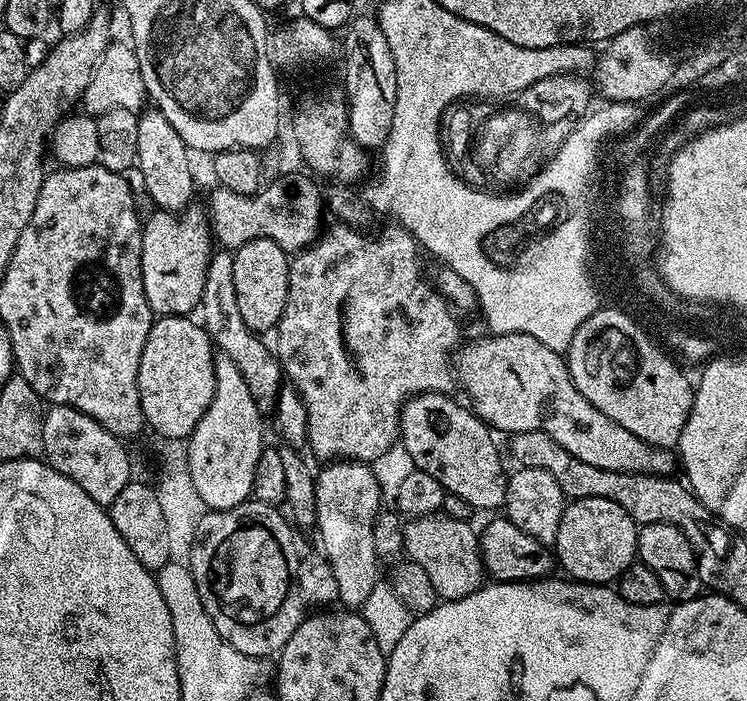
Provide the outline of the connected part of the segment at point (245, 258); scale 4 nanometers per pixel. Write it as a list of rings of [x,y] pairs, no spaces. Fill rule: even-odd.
[[[266,238],[251,240],[235,249],[234,291],[237,294],[239,313],[246,326],[256,334],[275,329],[282,318],[282,310],[286,306],[288,293],[289,253],[283,252],[274,242]]]

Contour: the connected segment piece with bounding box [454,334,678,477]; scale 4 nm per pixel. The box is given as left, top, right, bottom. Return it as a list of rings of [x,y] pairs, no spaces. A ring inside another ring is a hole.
[[[484,334],[481,340],[467,344],[468,341],[455,357],[455,379],[472,399],[470,404],[476,415],[497,433],[544,432],[562,450],[574,454],[586,466],[598,466],[598,470],[666,477],[671,477],[675,468],[677,471],[677,457],[669,449],[634,438],[614,418],[606,418],[598,406],[590,406],[578,394],[565,357],[550,350],[550,346],[542,346],[542,342],[526,334]]]

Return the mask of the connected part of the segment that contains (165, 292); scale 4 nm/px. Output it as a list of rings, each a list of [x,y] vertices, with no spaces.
[[[189,206],[179,213],[178,218],[173,213],[163,210],[157,210],[151,218],[143,221],[142,231],[140,233],[140,253],[142,254],[142,290],[146,294],[146,302],[150,306],[150,310],[157,317],[162,316],[188,316],[201,307],[200,299],[203,294],[203,287],[206,283],[207,267],[210,266],[210,260],[214,251],[214,233],[211,224],[208,223],[208,213],[203,207]]]

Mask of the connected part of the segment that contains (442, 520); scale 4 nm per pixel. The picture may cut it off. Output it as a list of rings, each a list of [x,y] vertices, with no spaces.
[[[443,514],[418,516],[403,525],[407,559],[422,566],[441,601],[466,598],[485,583],[484,559],[480,556],[480,536],[467,520],[455,520]]]

